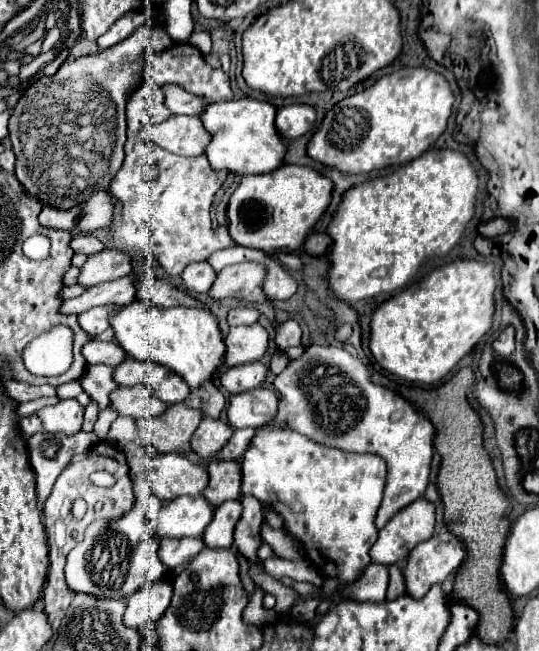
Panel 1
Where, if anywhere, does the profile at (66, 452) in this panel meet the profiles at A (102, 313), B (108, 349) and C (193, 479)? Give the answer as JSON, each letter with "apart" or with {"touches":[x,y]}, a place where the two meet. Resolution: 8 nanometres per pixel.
{"A":"apart","B":"apart","C":"apart"}

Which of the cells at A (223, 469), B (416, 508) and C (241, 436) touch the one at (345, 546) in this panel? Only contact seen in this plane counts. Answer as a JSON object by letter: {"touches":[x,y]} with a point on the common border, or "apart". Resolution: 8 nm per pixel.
{"A":{"touches":[242,477]},"B":{"touches":[372,546]},"C":{"touches":[248,445]}}

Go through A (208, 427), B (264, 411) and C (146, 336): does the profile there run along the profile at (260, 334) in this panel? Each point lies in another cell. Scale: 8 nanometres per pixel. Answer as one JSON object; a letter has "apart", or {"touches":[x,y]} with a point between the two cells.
{"A":"apart","B":"apart","C":{"touches":[224,351]}}

